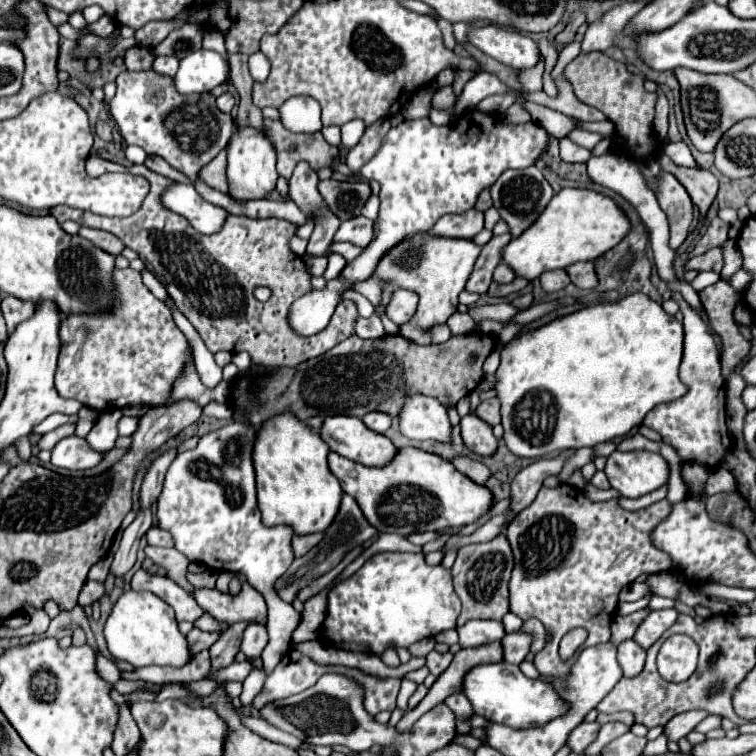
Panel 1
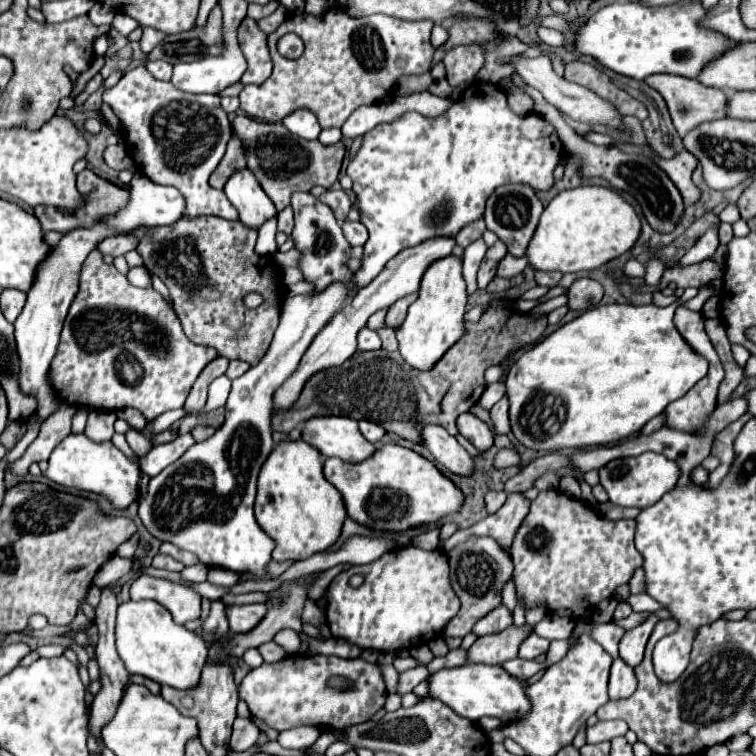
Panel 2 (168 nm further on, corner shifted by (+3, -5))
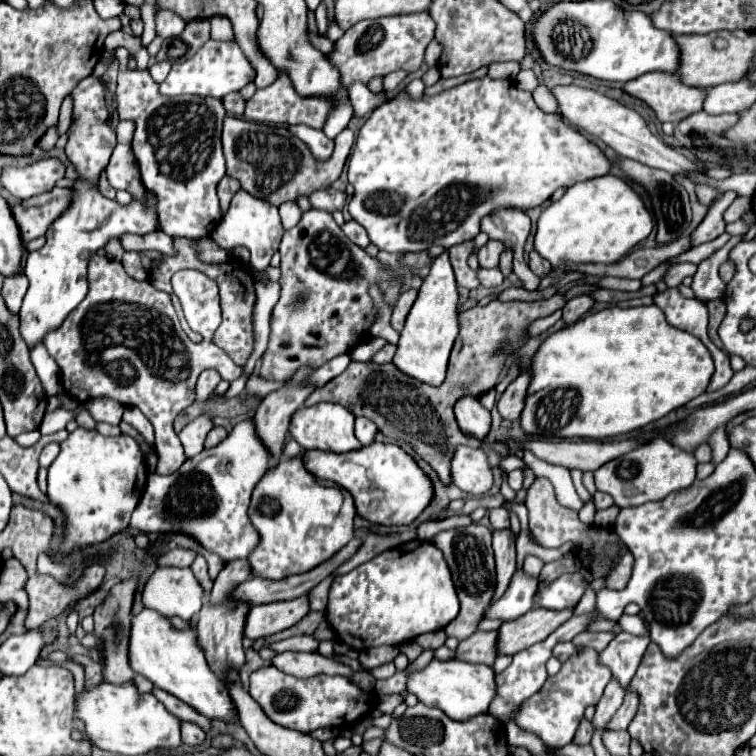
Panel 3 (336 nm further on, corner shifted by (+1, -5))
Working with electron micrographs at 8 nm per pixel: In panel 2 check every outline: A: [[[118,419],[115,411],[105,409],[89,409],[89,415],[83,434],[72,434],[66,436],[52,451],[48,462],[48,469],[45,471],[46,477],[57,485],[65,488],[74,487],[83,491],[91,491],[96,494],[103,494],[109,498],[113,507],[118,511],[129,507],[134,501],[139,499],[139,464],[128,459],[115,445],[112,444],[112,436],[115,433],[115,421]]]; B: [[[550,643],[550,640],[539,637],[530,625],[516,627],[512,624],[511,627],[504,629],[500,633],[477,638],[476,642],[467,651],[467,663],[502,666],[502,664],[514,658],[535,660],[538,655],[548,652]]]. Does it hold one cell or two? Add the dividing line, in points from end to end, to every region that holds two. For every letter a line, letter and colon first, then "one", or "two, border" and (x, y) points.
A: two, border (82, 434), (85, 434), (94, 442), (109, 441)
B: two, border (532, 630), (528, 632), (519, 645), (517, 657)

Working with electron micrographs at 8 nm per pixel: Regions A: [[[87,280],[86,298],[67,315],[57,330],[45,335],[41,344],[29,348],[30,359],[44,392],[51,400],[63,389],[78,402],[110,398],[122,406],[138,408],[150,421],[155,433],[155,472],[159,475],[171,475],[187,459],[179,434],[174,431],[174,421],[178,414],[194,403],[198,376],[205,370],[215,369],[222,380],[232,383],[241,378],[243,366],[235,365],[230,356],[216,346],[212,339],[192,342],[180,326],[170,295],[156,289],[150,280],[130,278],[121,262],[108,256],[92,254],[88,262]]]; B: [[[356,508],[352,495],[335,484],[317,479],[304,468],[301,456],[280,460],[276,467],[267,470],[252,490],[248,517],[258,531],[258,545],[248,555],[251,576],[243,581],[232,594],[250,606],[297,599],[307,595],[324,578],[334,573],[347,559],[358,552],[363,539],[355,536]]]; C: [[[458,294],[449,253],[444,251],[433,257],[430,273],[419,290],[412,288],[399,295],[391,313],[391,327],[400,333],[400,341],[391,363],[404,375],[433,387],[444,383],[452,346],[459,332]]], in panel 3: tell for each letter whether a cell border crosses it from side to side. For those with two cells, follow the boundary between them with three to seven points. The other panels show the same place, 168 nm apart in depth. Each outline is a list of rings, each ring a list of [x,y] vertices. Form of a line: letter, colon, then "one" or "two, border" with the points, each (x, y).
A: two, border (42, 342), (59, 368), (60, 386), (62, 388)
B: two, border (355, 536), (324, 562), (309, 570), (291, 574), (280, 580), (251, 576)
C: two, border (419, 290), (408, 311), (400, 332)

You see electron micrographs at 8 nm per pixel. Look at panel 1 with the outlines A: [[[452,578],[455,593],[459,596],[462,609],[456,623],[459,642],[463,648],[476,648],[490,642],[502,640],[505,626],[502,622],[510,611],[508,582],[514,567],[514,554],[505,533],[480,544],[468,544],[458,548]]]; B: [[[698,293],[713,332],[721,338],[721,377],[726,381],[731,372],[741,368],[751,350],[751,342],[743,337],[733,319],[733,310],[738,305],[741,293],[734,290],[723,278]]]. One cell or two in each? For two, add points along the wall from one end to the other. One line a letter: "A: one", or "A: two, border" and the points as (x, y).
A: two, border (501, 620), (476, 618), (456, 627)
B: one

